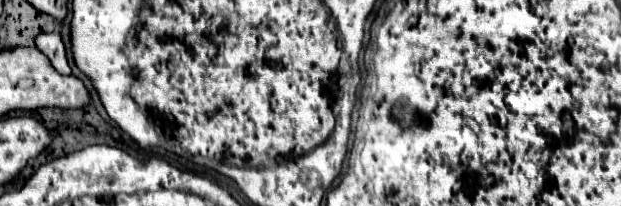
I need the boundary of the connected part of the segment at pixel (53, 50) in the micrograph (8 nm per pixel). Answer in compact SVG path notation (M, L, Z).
M54 31L50 35L38 35L36 47L50 59L50 63L56 67L58 73L62 73L62 75L72 73L70 63L66 59L66 49L64 49L64 43L62 43L60 31Z

